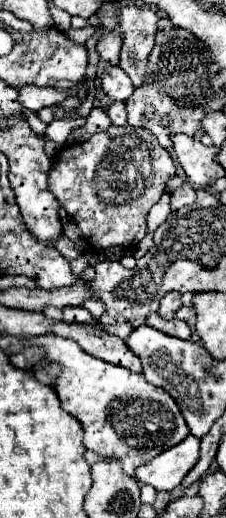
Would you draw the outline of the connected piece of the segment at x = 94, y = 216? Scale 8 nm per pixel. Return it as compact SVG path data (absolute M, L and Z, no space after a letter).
M111 125L105 133L91 135L87 141L65 145L55 157L49 169L49 189L67 211L67 215L79 225L83 231L83 239L95 249L109 249L113 245L133 249L147 233L147 213L159 201L165 191L165 183L175 175L175 163L169 157L167 149L163 149L155 135L141 127L115 127Z

